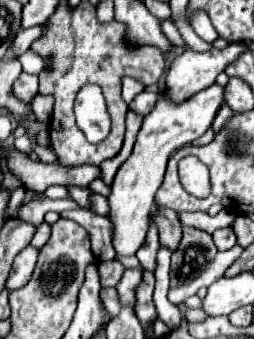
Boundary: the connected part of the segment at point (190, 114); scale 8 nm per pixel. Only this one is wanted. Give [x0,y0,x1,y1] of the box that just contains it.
[109,84,225,256]

